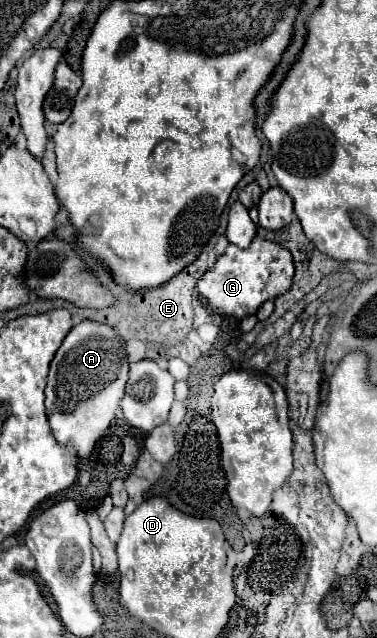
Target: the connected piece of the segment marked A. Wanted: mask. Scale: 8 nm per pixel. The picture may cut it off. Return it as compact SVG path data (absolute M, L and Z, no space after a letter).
M81 321L63 339L49 369L49 381L45 387L45 409L53 437L59 445L75 449L77 457L91 457L97 441L104 435L115 409L125 395L129 363L125 353L125 341L103 323Z

